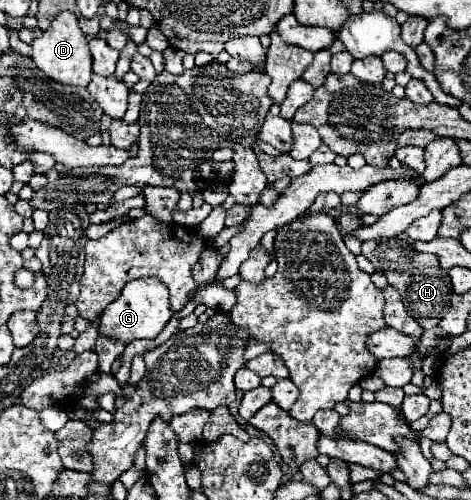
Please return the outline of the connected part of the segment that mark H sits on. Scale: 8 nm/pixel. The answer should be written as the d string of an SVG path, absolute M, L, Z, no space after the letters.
M392 237L392 239L374 239L362 243L362 255L370 259L378 273L382 273L392 287L396 287L402 295L402 301L408 309L408 313L424 327L434 329L438 321L446 315L448 303L452 297L452 283L448 277L448 271L444 271L432 253L420 253L404 239Z

